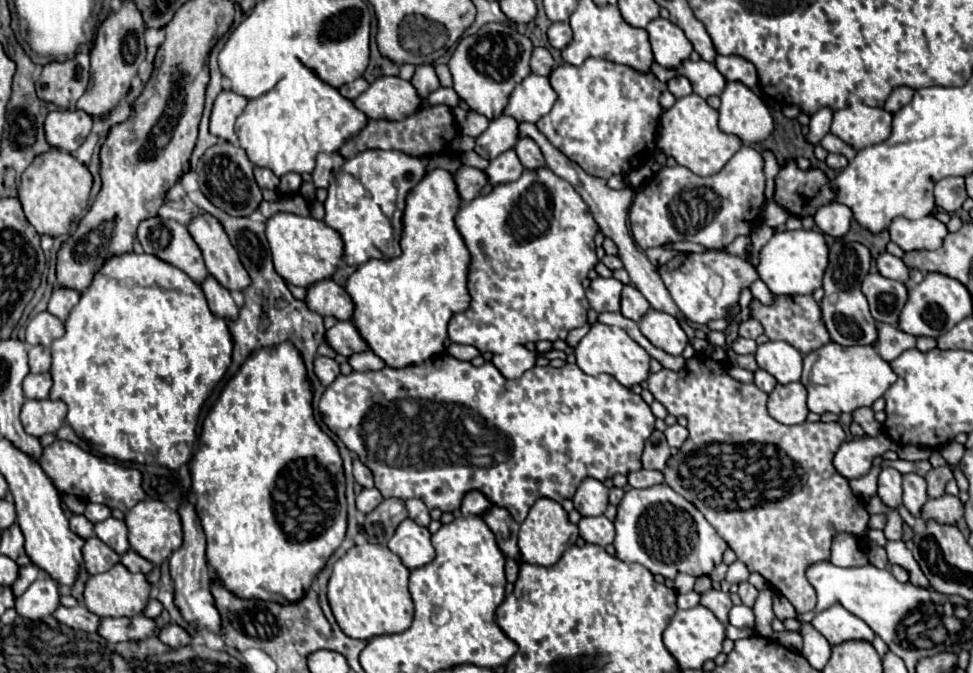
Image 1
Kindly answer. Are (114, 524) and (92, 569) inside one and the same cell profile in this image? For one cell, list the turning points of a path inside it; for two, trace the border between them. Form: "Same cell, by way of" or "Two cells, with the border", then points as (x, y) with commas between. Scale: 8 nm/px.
Two cells, with the border (94, 536), (99, 537), (99, 539), (101, 539), (103, 543), (106, 543), (111, 549), (113, 549), (115, 553), (117, 553), (117, 555), (120, 556)

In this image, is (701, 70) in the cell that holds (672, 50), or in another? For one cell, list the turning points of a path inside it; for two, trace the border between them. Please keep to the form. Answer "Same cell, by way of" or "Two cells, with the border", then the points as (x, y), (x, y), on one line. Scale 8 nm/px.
Two cells, with the border (654, 61), (658, 64), (661, 64), (662, 66), (665, 66), (666, 68), (677, 68), (683, 61), (690, 59)

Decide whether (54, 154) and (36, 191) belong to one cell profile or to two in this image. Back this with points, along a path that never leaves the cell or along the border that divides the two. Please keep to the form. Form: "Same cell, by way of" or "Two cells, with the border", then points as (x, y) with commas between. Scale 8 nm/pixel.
Same cell, by way of (35, 190)

